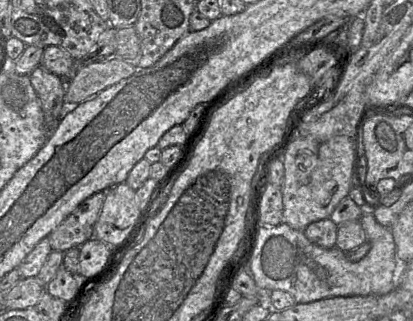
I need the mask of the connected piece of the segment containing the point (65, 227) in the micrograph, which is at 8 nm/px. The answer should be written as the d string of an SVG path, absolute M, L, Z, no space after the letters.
M100 191L84 200L49 236L53 251L65 252L93 238L94 226L106 198Z

